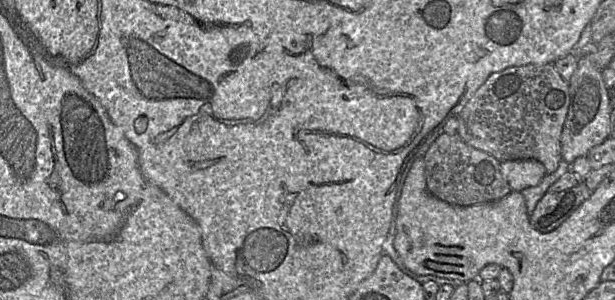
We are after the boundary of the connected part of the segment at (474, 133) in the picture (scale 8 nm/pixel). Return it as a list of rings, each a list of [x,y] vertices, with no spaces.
[[[548,63],[543,65],[526,64],[522,66],[511,66],[502,71],[492,73],[486,79],[486,81],[476,90],[473,96],[463,106],[463,108],[457,113],[456,118],[459,122],[457,134],[467,145],[490,154],[491,156],[495,157],[499,162],[507,160],[536,159],[543,164],[546,173],[551,174],[557,169],[558,164],[562,159],[560,136],[568,113],[569,104],[569,84],[558,73],[555,68],[555,64]]]

